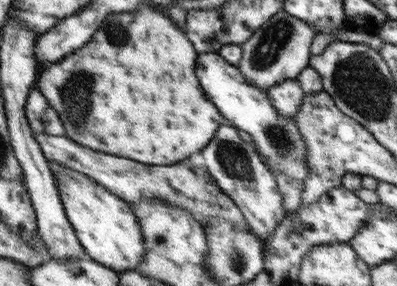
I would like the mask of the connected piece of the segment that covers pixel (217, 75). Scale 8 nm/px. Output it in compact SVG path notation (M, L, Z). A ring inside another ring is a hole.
M202 53L202 57L198 57L198 77L202 77L202 89L206 89L206 97L214 101L218 111L234 128L252 138L254 149L265 161L274 178L278 172L284 172L289 178L302 182L307 174L303 139L294 120L280 115L269 104L267 91L245 81L237 66L230 65L217 53Z

